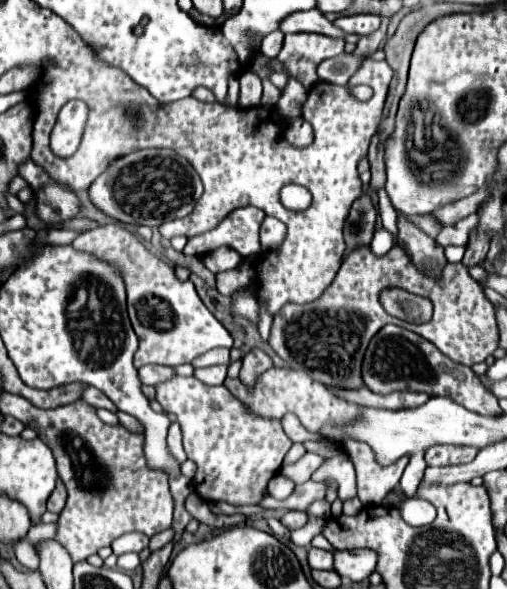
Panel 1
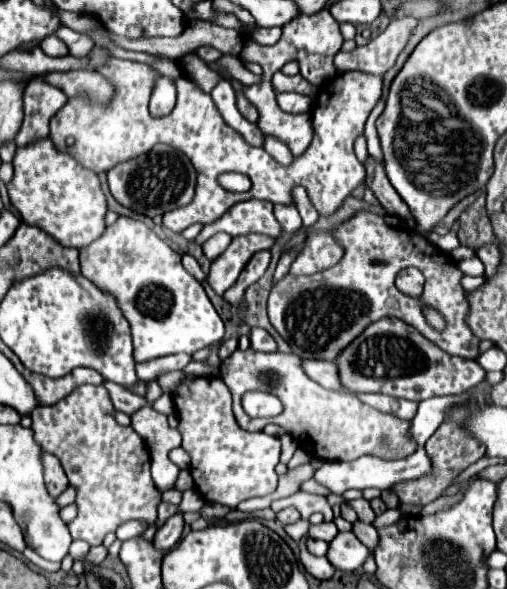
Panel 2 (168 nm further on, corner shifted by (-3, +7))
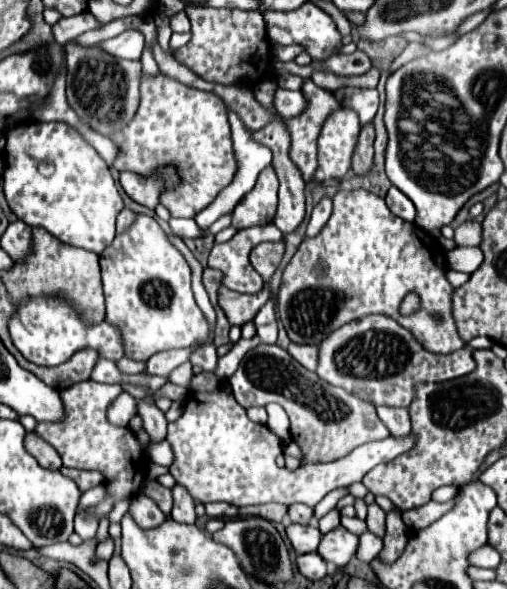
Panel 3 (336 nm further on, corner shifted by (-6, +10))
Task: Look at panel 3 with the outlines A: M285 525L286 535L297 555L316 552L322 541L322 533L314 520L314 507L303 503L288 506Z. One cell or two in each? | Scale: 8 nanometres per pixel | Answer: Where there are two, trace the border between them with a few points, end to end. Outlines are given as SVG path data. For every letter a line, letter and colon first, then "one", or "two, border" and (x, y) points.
A: two, border (287, 522), (301, 524), (315, 523)

